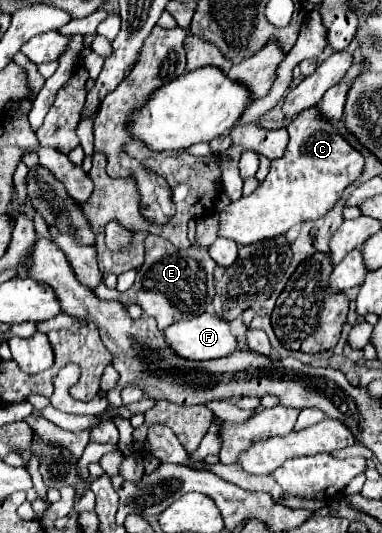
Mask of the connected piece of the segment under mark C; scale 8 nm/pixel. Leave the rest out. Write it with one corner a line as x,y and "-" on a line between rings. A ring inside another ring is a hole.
317,104
301,110
289,122
287,132
289,144
281,158
271,160
265,182
253,194
239,198
221,210
219,236
231,238
237,244
255,244
281,236
297,222
325,216
343,196
345,188
363,174
363,154
337,132
335,122
327,120

